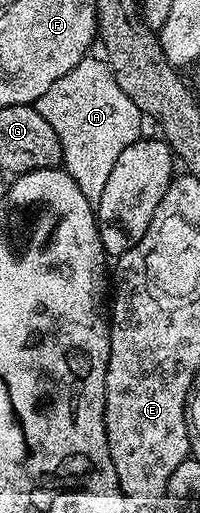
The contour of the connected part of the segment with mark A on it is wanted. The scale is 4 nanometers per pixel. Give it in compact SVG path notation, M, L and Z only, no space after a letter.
M99 57L84 58L51 84L35 106L42 118L53 127L62 145L64 168L85 199L95 207L121 151L140 138L143 114L117 86L106 62Z

